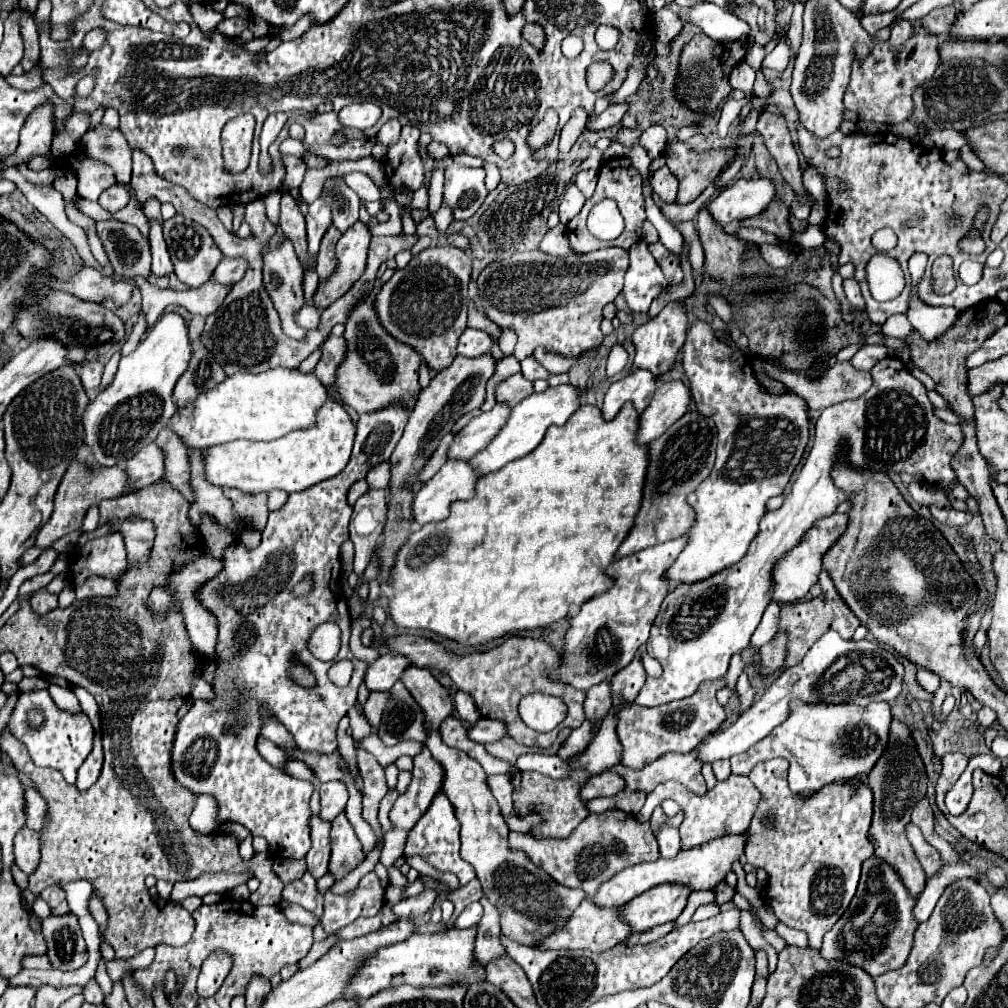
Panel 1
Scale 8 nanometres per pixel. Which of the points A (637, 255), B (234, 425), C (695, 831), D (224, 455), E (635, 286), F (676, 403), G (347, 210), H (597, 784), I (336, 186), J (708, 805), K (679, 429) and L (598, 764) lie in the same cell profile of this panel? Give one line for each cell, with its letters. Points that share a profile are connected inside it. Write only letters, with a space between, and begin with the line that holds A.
A E
B
C J
D
F
G I
H
K
L

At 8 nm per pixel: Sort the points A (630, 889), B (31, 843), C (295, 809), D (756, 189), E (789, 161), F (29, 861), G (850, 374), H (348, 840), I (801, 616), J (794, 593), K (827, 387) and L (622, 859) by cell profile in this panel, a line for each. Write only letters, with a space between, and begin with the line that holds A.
A
B F
C
D
E
G K
H
I
J
L

